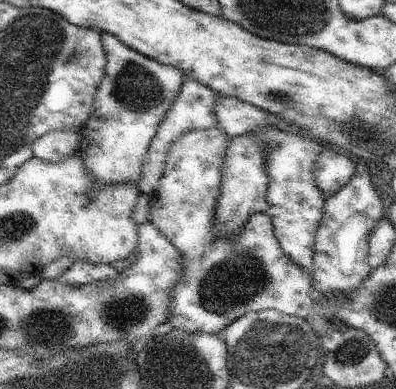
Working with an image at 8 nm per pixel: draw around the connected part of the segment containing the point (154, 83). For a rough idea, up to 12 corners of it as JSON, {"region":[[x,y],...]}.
{"region":[[102,33],[78,150],[95,185],[137,185],[186,77]]}

